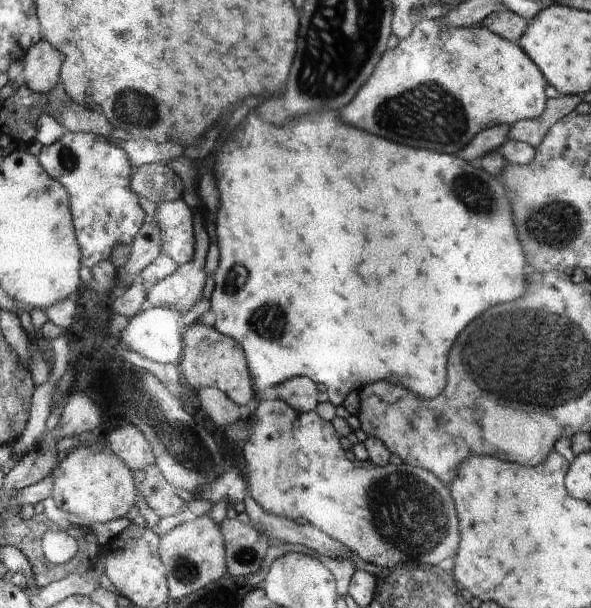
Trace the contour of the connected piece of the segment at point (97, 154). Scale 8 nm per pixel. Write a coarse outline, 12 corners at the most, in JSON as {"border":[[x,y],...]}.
{"border":[[67,131],[37,159],[71,198],[85,267],[131,247],[146,216],[131,159]]}

